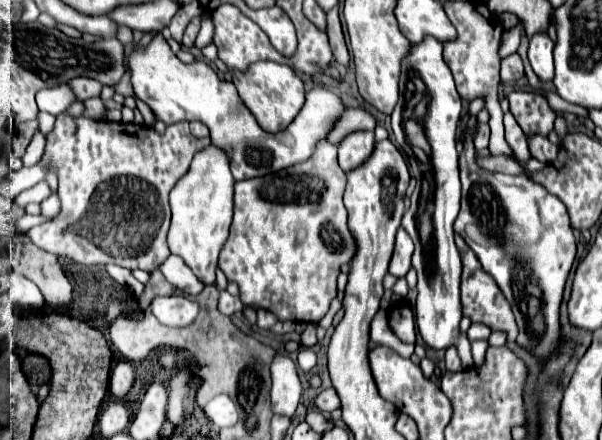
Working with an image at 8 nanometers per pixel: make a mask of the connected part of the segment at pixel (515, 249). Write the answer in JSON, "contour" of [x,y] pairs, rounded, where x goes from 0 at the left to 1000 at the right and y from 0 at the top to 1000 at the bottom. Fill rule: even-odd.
{"contour":[[[784,293],[764,307],[771,343],[764,348],[764,407],[767,407],[767,475],[757,498],[754,525],[771,539],[777,561],[791,575],[804,616],[821,630],[841,680],[847,684],[864,757],[860,784],[877,789],[884,802],[907,811],[907,834],[897,875],[910,857],[927,857],[947,811],[947,789],[927,811],[914,807],[930,770],[930,689],[940,630],[957,589],[957,543],[940,484],[940,466],[927,457],[904,420],[880,411],[877,398],[834,398],[814,393],[787,370],[791,343],[784,325]],[[900,707],[900,748],[884,743],[884,725]]]}

